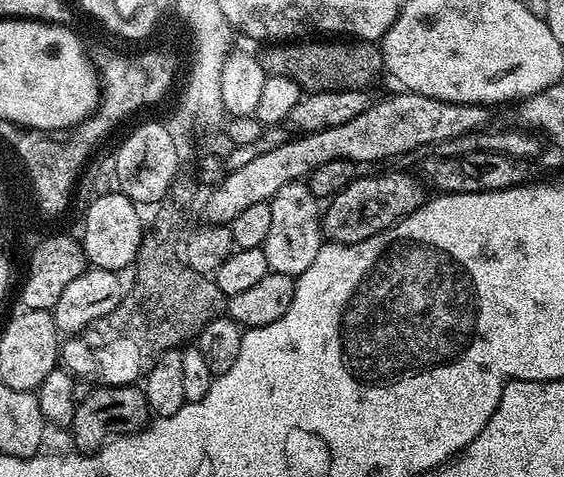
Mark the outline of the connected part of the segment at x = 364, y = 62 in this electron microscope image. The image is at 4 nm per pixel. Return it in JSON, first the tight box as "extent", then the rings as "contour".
{"extent":[257,40,384,92],"contour":[[[286,40],[266,45],[257,57],[267,76],[289,77],[302,91],[342,92],[369,88],[384,71],[382,49],[374,41],[301,42]]]}

